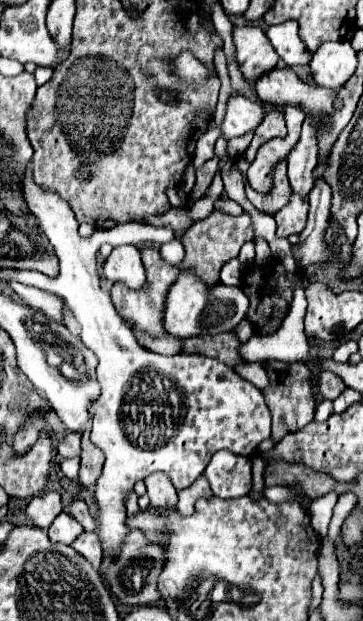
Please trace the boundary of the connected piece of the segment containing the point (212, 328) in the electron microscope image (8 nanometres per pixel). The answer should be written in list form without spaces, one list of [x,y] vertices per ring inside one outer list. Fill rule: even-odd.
[[[193,268],[179,272],[177,280],[169,288],[169,294],[165,298],[165,310],[163,310],[163,328],[169,336],[215,336],[221,332],[233,330],[247,312],[249,298],[243,294],[239,286],[225,286],[217,284],[213,288],[205,288],[205,282],[195,276]]]

